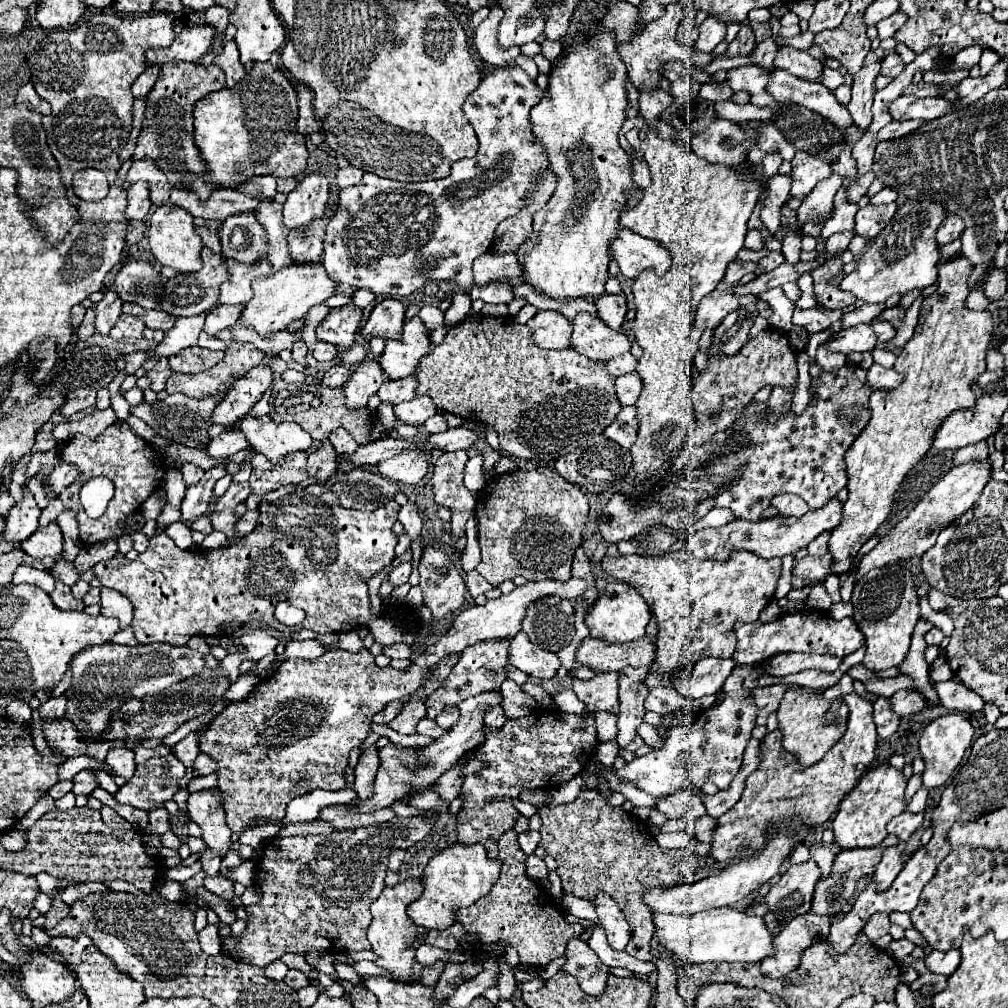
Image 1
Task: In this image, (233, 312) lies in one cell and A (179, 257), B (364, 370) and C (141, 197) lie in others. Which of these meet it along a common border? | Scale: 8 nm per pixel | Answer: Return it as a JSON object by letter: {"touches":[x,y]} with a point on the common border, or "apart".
{"A":"apart","B":"apart","C":"apart"}

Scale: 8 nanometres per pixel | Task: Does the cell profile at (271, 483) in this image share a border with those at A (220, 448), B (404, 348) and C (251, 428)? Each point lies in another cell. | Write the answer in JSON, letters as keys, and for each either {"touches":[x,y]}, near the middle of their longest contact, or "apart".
{"A":{"touches":[237,453]},"B":"apart","C":{"touches":[274,462]}}

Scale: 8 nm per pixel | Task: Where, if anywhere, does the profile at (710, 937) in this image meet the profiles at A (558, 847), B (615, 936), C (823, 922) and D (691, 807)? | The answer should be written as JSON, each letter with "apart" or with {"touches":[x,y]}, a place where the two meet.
{"A":{"touches":[653,924]},"B":"apart","C":{"touches":[772,954]},"D":"apart"}

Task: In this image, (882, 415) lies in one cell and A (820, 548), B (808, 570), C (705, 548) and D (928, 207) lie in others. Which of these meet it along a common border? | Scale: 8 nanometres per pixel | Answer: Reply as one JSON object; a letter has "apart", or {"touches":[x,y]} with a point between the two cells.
{"A":{"touches":[828,541]},"B":{"touches":[833,561]},"C":{"touches":[840,520]},"D":{"touches":[937,269]}}

